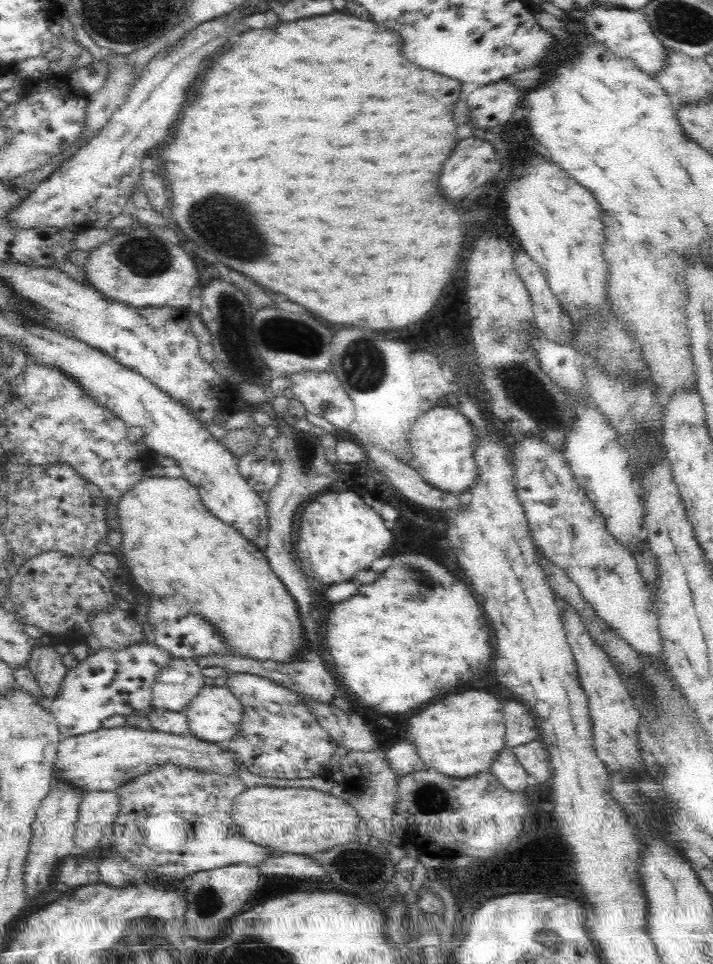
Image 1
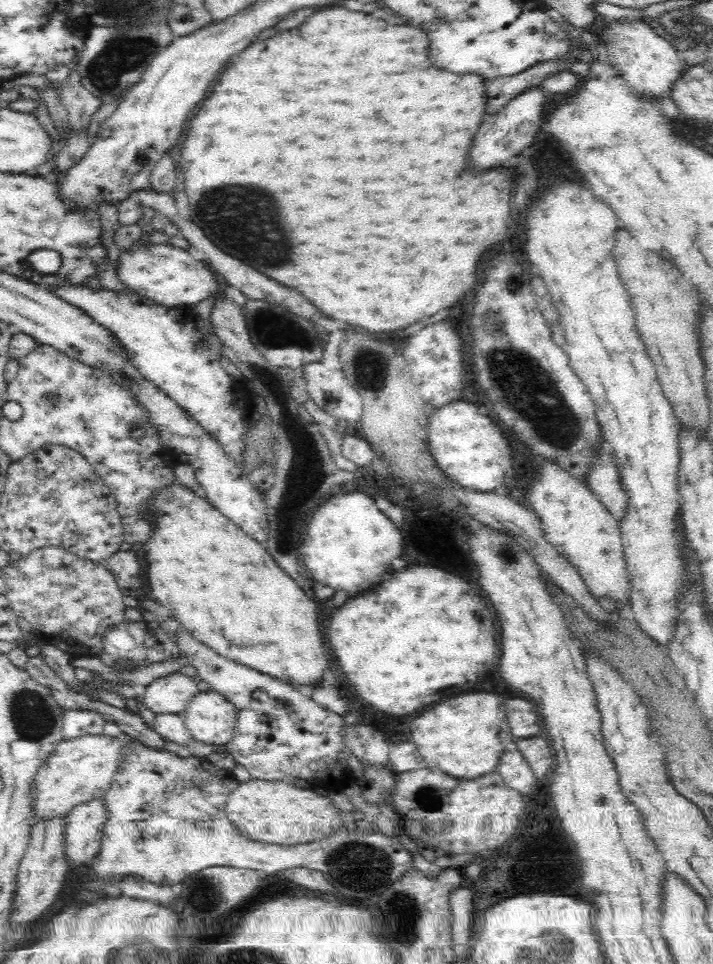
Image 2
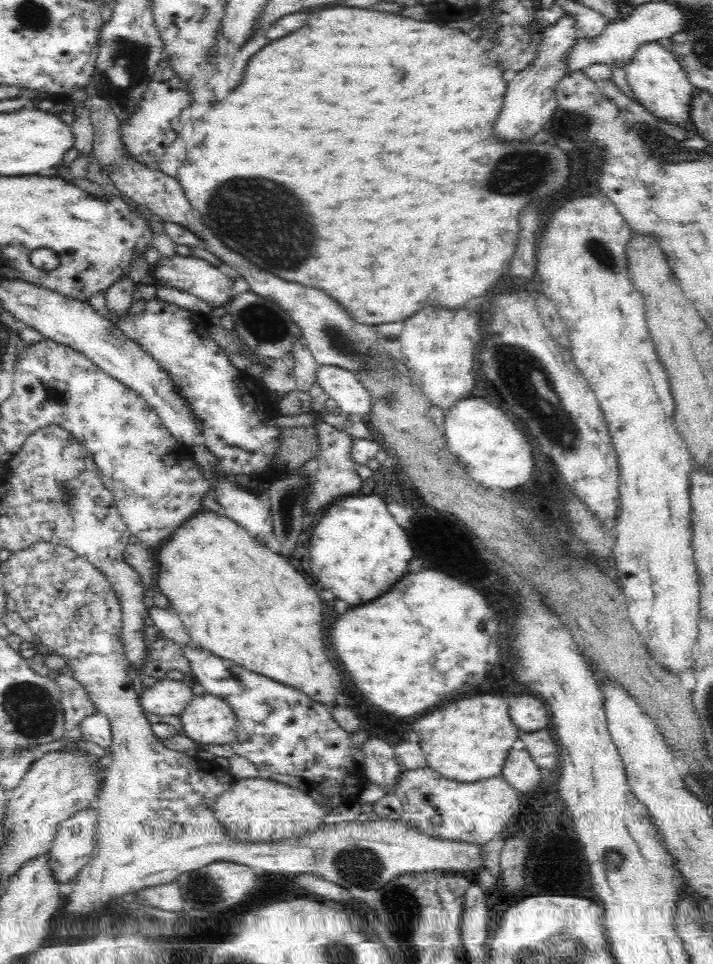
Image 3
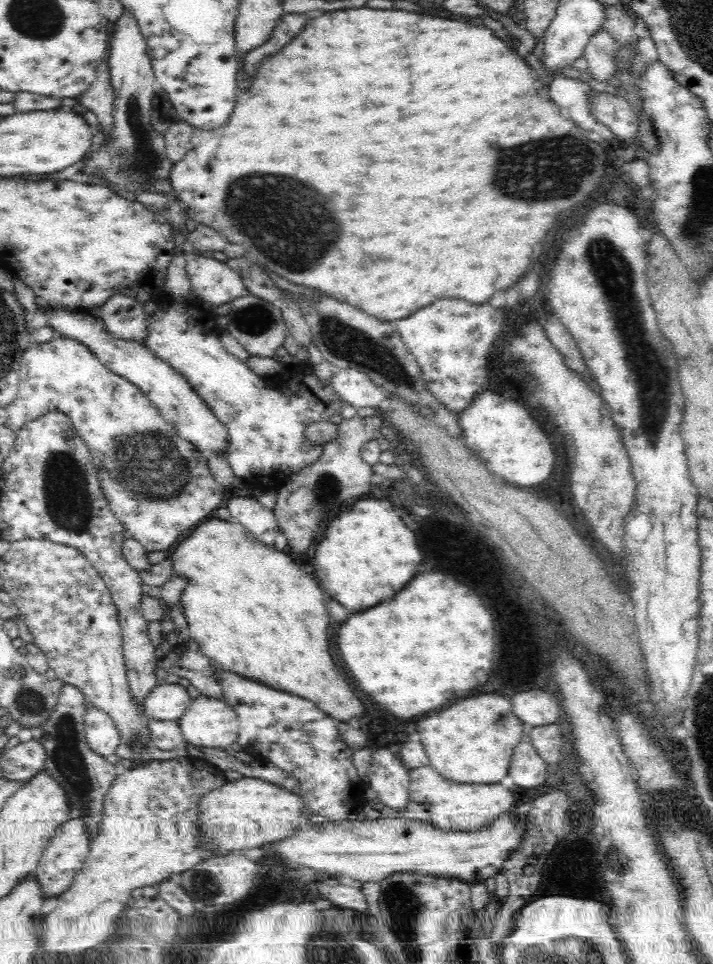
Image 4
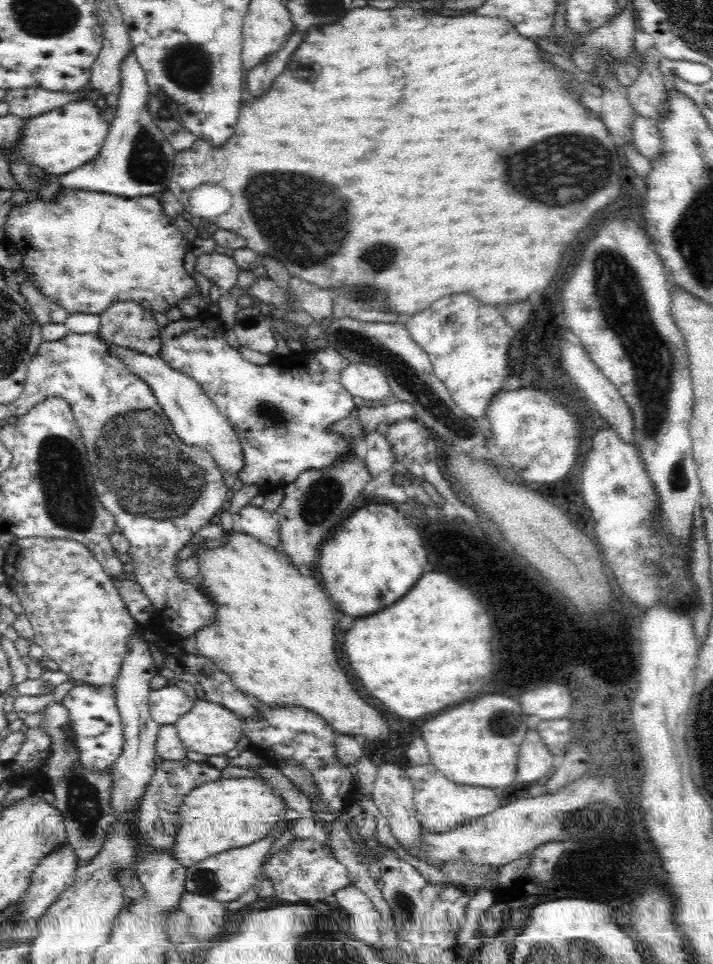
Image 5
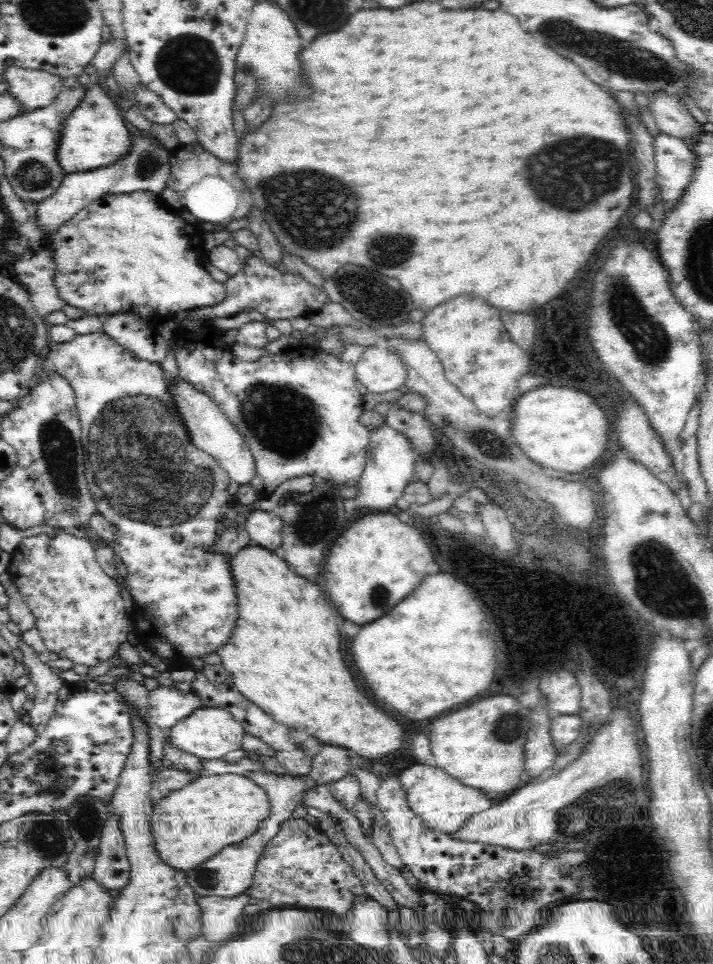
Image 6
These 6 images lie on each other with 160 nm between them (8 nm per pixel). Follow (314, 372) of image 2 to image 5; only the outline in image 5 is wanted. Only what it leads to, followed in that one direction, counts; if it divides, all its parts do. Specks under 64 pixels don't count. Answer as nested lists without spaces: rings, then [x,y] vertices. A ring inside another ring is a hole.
[[[352,364],[344,367],[340,384],[352,395],[362,400],[377,401],[391,395],[387,378],[375,366]]]

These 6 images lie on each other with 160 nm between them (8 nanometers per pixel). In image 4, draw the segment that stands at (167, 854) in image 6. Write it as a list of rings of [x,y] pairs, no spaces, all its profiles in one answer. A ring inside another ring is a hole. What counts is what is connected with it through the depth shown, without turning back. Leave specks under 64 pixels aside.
[[[242,777],[204,794],[198,802],[202,847],[218,854],[236,850],[258,850],[258,846],[290,838],[303,821],[312,818],[302,797],[259,778]]]

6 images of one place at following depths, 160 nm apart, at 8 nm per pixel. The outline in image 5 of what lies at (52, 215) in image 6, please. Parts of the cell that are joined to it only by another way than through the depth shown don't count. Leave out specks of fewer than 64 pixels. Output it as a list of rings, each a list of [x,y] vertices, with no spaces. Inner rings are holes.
[[[132,50],[121,62],[118,90],[120,93],[116,114],[109,123],[108,134],[103,140],[99,153],[87,164],[58,175],[46,190],[40,192],[42,200],[48,200],[56,192],[59,193],[64,189],[87,190],[134,198],[152,195],[168,187],[174,172],[173,162],[176,152],[149,112],[148,101],[151,90],[146,82],[144,69]]]

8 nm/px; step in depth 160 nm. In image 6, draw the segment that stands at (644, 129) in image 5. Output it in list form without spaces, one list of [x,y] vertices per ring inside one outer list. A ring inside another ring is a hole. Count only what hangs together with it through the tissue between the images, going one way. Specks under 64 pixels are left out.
[[[653,130],[655,169],[664,210],[677,205],[684,188],[693,176],[694,153],[686,140]]]

